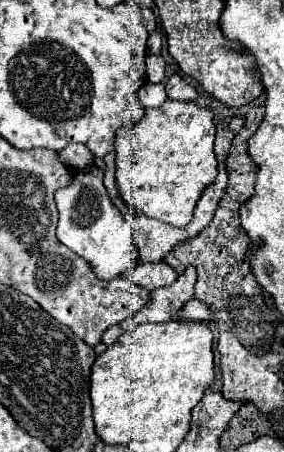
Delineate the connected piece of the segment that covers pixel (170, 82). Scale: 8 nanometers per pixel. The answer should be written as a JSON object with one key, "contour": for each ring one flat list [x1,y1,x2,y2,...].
{"contour":[[172,75,170,79,166,79,166,93,168,99,174,101,196,101,198,93,192,85,188,85,180,75]]}

